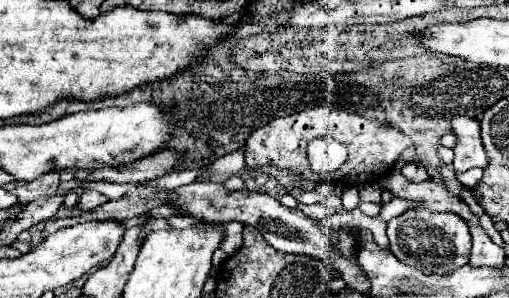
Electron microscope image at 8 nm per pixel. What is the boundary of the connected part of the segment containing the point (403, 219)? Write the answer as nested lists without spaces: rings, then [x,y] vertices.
[[[426,207],[408,209],[406,213],[388,221],[388,239],[390,251],[406,265],[432,275],[432,273],[450,273],[468,263],[470,257],[470,227],[456,213],[438,213]]]

